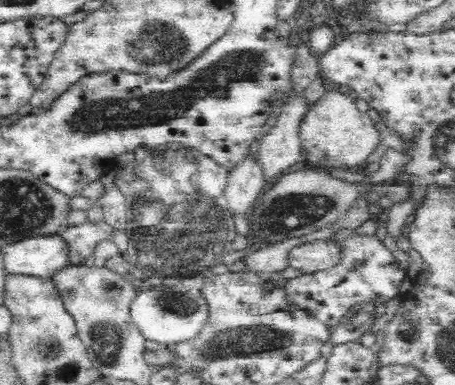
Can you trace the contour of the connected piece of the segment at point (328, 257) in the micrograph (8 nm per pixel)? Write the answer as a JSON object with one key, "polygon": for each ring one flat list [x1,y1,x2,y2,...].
{"polygon":[[317,240,295,247,288,257,288,266,301,270,303,274,314,274,339,263,341,250,329,240]]}

